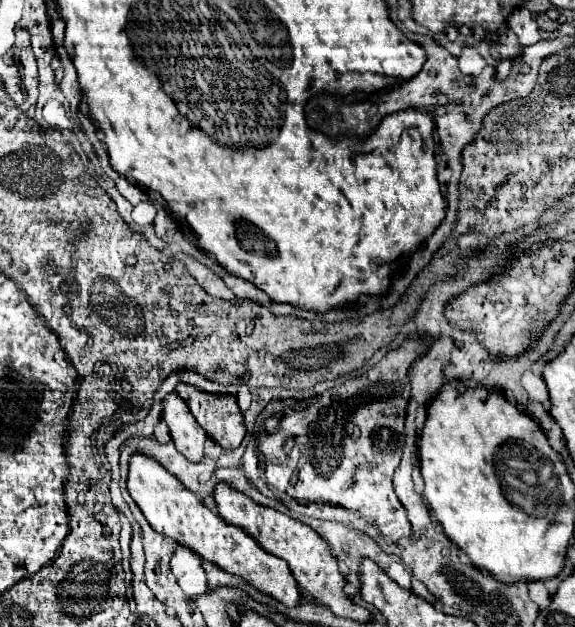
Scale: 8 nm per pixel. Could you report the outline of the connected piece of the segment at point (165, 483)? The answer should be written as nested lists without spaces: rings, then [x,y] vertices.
[[[142,453],[132,455],[128,491],[136,505],[142,509],[150,527],[160,535],[174,539],[178,545],[198,553],[202,559],[222,567],[224,571],[242,577],[260,593],[274,597],[286,607],[296,607],[300,603],[302,593],[298,589],[298,583],[282,559],[262,551],[258,543],[254,543],[254,539],[250,539],[240,527],[230,527],[228,523],[224,523],[224,519],[212,513],[204,503],[194,499],[194,495],[190,495],[190,491],[154,459],[144,457]]]

